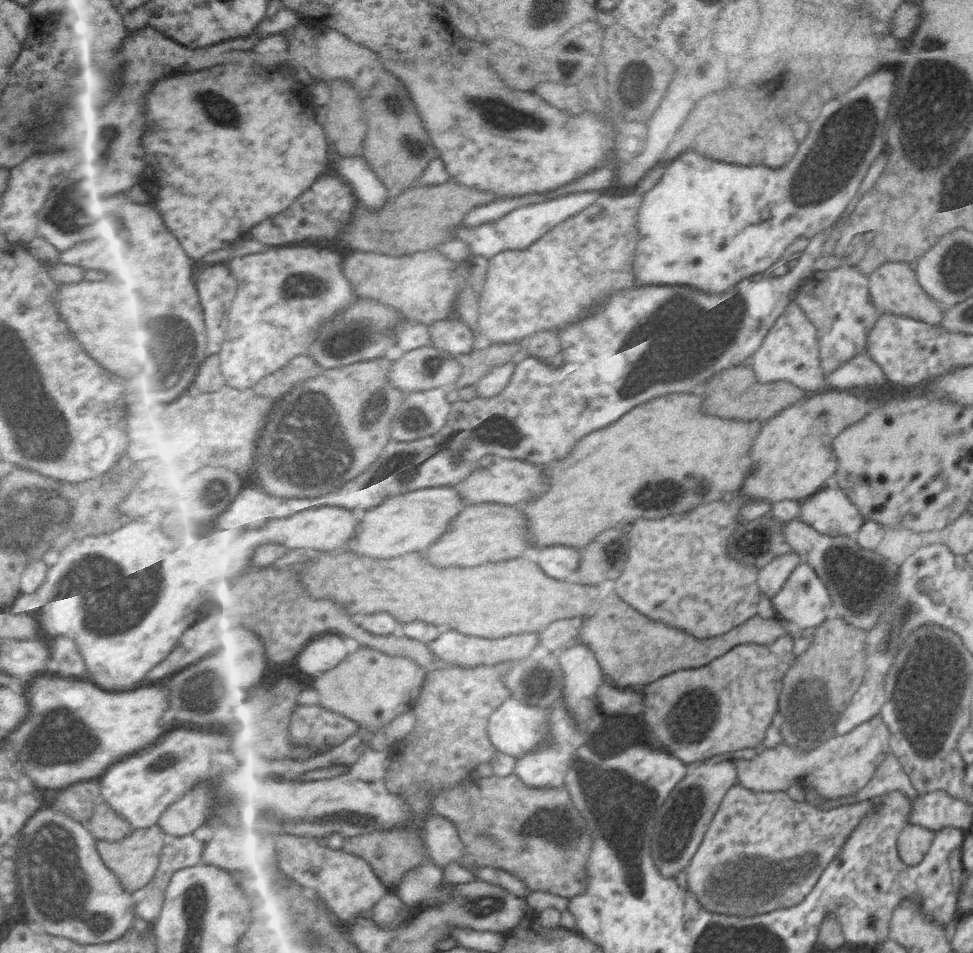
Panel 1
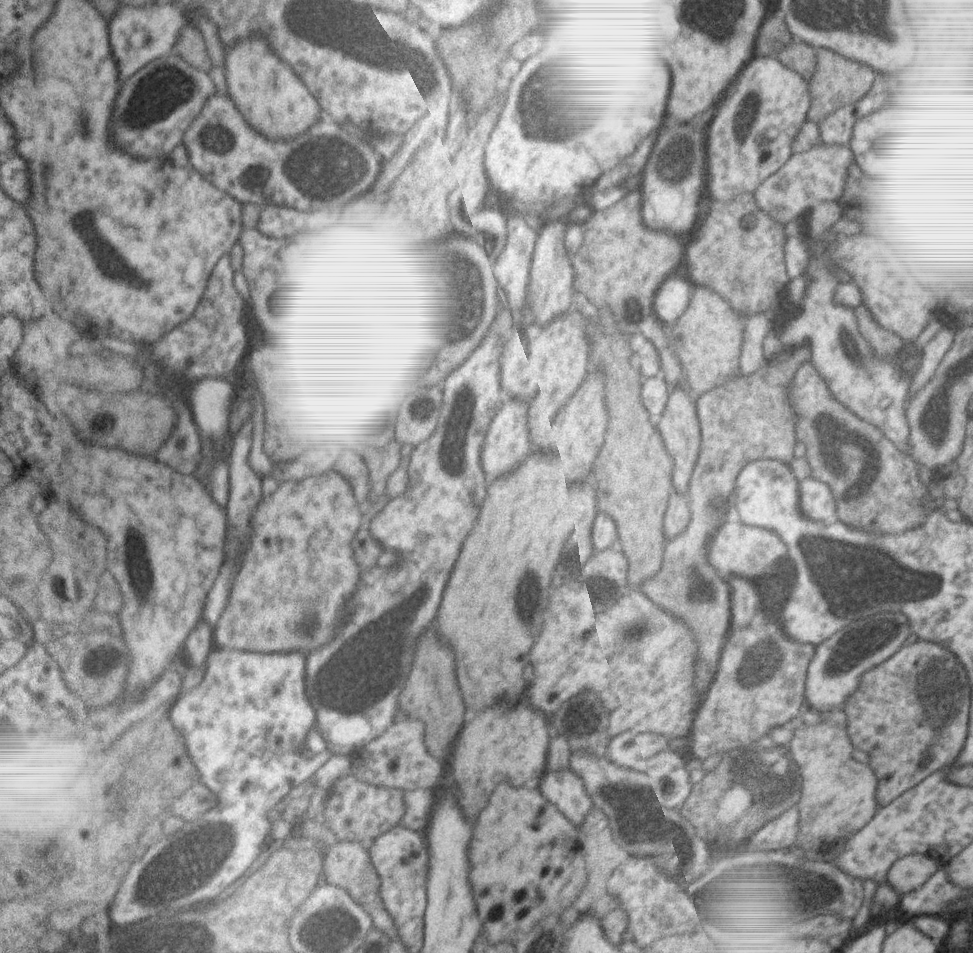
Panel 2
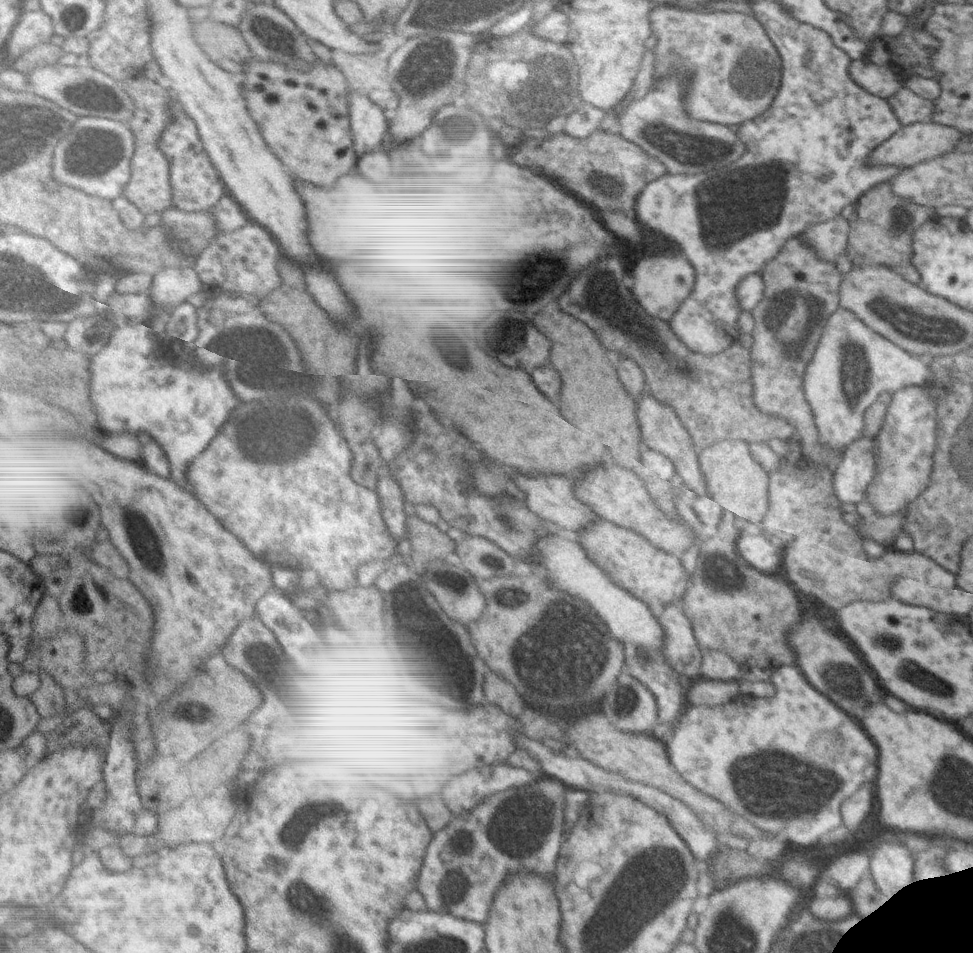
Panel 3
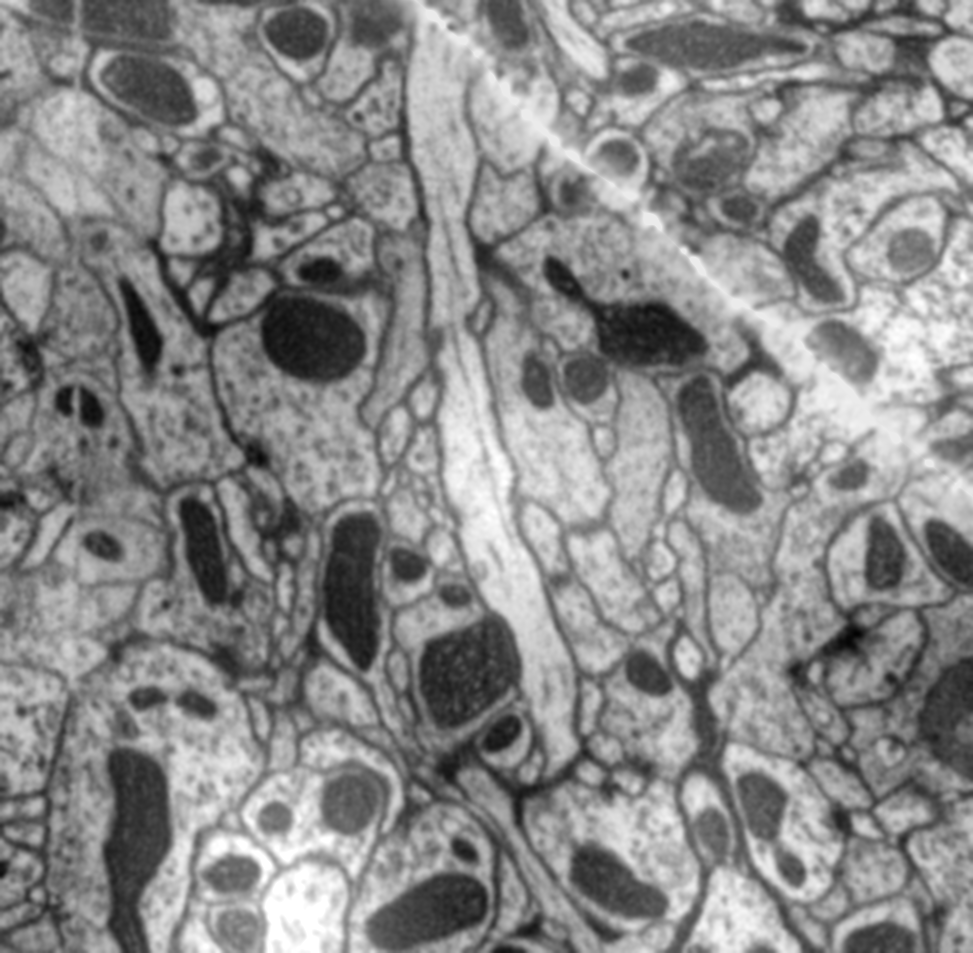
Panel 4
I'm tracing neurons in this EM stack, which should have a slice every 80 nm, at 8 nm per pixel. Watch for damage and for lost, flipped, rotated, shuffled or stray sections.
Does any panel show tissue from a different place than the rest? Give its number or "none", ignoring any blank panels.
none

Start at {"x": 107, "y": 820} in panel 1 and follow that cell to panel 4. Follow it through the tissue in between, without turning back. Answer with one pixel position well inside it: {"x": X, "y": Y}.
{"x": 838, "y": 902}

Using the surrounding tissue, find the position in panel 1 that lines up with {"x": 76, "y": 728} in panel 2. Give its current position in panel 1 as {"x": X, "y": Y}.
{"x": 698, "y": 48}

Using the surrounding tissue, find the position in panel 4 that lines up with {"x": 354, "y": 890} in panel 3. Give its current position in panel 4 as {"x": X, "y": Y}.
{"x": 176, "y": 780}

